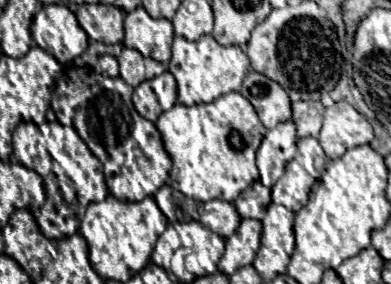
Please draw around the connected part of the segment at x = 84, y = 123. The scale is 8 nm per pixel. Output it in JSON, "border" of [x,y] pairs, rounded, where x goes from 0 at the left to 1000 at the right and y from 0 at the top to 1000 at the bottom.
{"border":[[[189,229],[159,257],[133,327],[133,384],[148,426],[159,440],[189,440],[225,525],[261,567],[281,687],[327,715],[389,694],[430,637],[440,595],[440,560],[414,518],[404,454],[343,384],[340,320],[343,310],[307,271],[281,278],[246,257],[235,236]]]}

